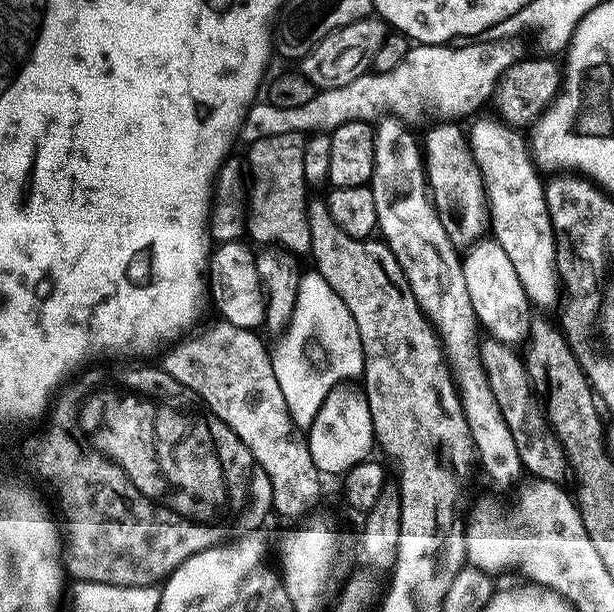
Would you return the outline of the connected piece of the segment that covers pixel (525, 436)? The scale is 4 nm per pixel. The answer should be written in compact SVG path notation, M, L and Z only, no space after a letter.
M493 338L481 339L478 344L480 363L486 372L490 390L494 394L494 402L506 418L506 426L510 426L510 434L514 434L514 443L518 448L518 458L523 464L523 471L529 472L536 480L563 481L566 476L566 461L560 443L550 431L550 425L542 411L541 405L532 397L534 386L528 378L524 361L516 348L510 344Z

